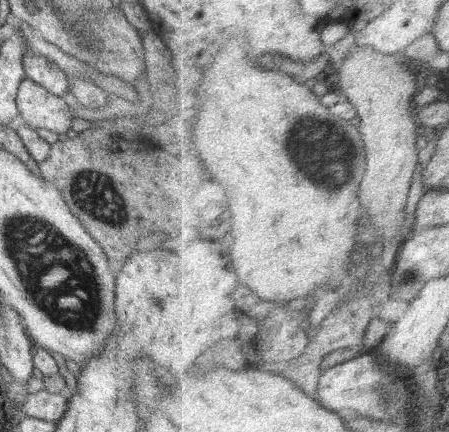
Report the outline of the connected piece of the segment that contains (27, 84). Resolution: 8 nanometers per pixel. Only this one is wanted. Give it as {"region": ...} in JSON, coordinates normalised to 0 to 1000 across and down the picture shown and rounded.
{"region":[[[62,181],[45,190],[36,241],[45,280],[67,296],[100,296],[125,310],[143,310],[160,292],[165,269],[143,229]]]}

